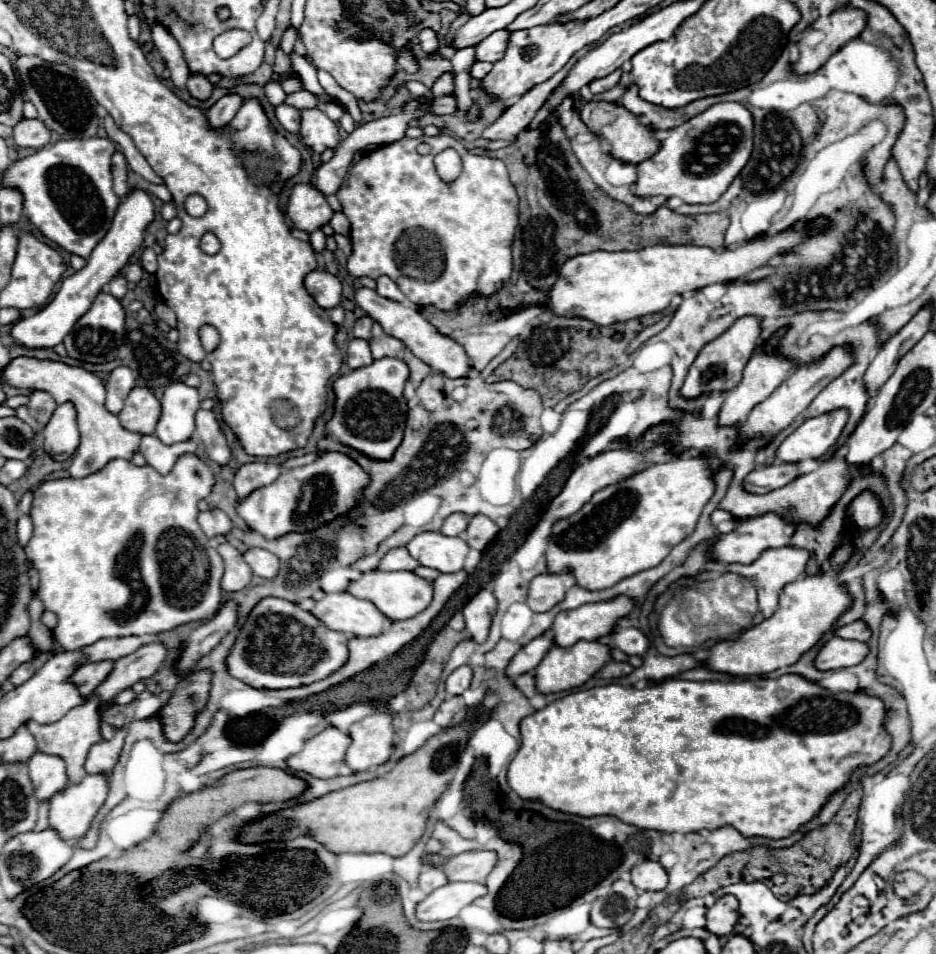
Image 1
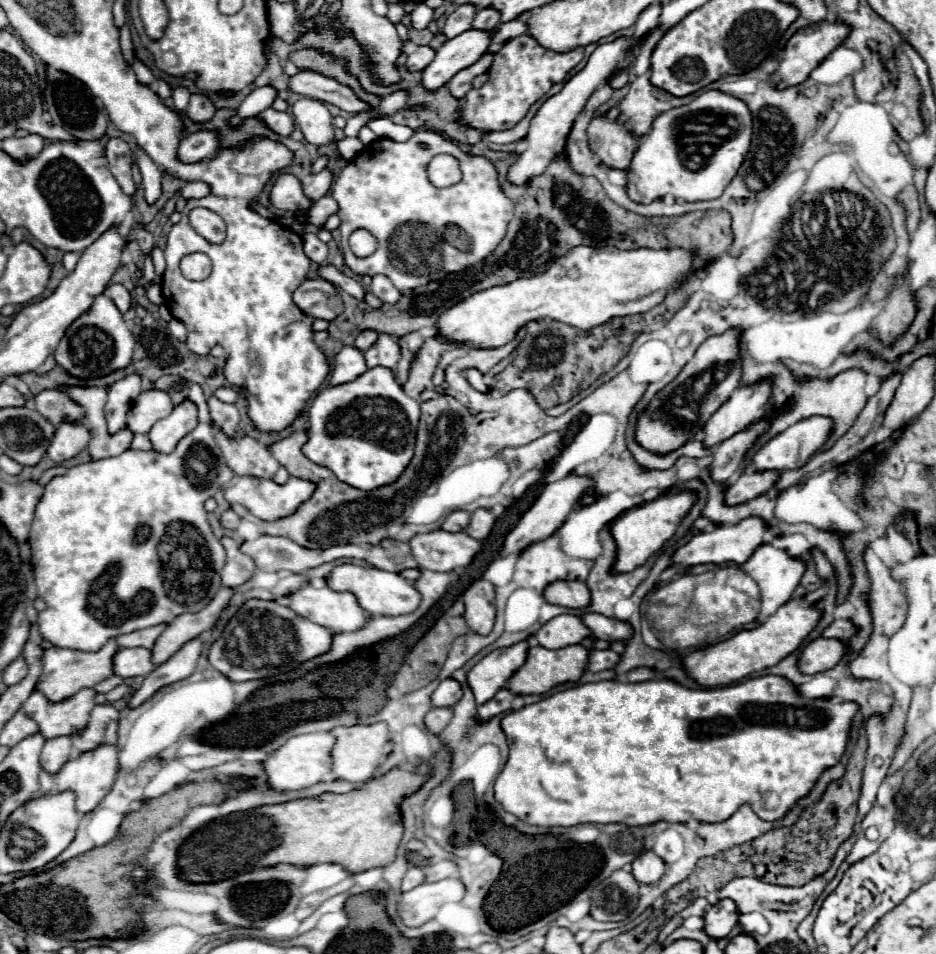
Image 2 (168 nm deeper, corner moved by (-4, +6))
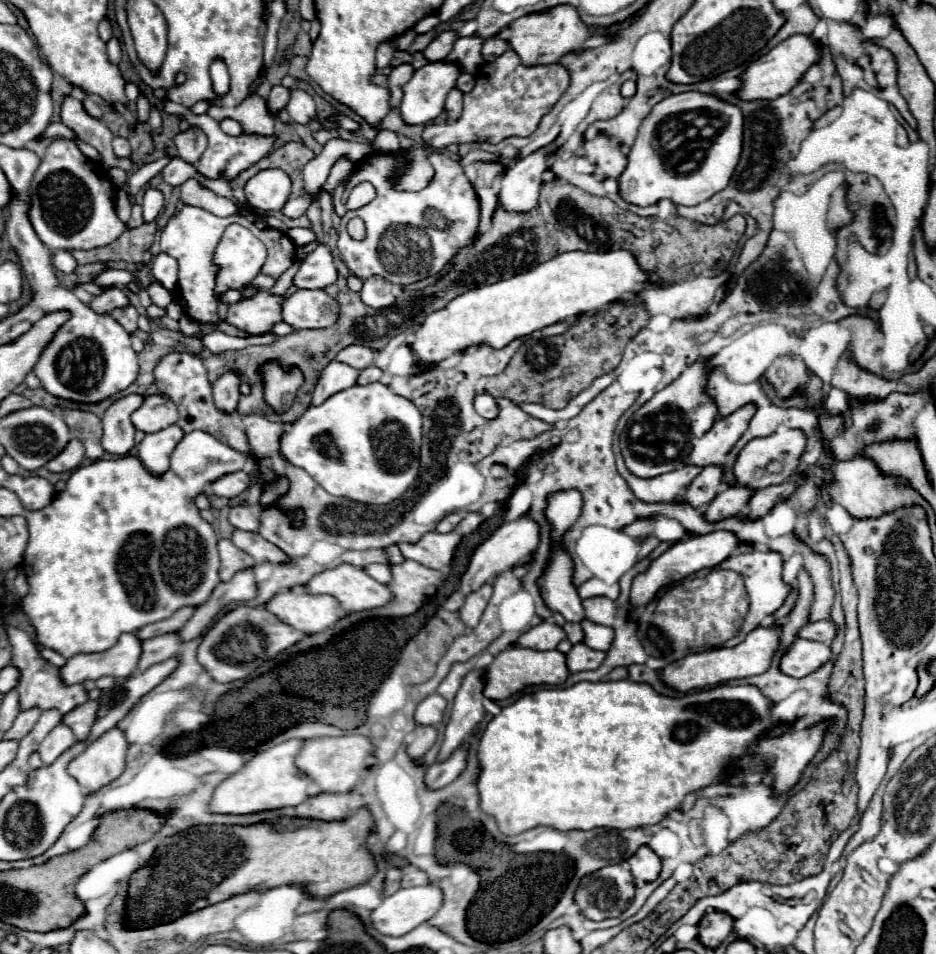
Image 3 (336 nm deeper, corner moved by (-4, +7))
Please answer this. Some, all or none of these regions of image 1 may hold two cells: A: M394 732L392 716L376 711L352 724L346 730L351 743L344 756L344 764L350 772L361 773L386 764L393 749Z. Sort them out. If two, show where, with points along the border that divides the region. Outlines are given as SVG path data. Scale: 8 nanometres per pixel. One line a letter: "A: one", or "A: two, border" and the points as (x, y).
A: one

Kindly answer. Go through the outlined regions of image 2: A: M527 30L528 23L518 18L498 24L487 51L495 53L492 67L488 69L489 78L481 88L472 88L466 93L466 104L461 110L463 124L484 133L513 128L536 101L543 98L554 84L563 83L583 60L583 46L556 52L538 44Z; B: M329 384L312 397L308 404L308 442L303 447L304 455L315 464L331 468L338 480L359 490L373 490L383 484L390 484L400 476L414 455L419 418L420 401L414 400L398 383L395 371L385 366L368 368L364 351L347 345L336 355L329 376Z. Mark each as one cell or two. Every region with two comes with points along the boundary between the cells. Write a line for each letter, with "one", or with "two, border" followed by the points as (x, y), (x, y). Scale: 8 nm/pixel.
A: two, border (526, 33), (511, 37), (495, 53)
B: two, border (369, 368), (351, 380), (328, 384)

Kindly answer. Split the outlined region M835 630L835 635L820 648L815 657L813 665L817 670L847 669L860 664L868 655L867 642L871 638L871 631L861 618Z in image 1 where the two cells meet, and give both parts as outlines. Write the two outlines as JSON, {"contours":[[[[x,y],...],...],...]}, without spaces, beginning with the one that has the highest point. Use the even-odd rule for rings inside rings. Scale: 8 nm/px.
{"contours":[[[[861,618],[835,630],[835,636],[839,636],[839,638],[844,638],[845,640],[856,640],[857,642],[867,643],[869,638],[871,638],[871,631],[868,629],[868,625]]],[[[832,635],[817,656],[813,665],[821,671],[837,671],[860,664],[869,652],[867,643],[856,640],[845,640],[839,636]]]]}

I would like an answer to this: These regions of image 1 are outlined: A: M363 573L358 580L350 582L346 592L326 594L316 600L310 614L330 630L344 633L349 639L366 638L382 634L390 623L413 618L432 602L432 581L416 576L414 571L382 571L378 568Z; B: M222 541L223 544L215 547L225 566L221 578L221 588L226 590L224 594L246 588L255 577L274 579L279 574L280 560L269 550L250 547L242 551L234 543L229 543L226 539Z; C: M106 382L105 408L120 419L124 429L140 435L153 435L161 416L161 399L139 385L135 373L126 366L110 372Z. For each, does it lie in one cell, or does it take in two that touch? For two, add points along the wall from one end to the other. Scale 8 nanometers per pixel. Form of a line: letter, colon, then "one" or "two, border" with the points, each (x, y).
A: two, border (346, 592), (369, 601), (390, 622)
B: two, border (242, 551), (243, 561), (249, 567), (254, 577)
C: two, border (138, 385), (127, 394), (123, 406), (117, 414)

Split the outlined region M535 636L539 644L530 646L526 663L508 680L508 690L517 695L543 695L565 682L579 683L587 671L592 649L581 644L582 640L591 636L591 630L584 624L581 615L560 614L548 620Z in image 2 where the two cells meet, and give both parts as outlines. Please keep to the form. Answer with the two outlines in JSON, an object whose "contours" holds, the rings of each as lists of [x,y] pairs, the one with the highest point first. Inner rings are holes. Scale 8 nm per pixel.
{"contours":[[[[565,613],[548,620],[535,633],[540,646],[548,649],[566,648],[591,636],[591,630],[584,624],[581,615]]],[[[581,643],[559,649],[548,649],[540,644],[532,644],[528,649],[526,663],[517,672],[514,672],[514,675],[508,680],[507,688],[517,695],[543,695],[565,682],[579,683],[582,675],[587,671],[591,649],[582,646]]]]}

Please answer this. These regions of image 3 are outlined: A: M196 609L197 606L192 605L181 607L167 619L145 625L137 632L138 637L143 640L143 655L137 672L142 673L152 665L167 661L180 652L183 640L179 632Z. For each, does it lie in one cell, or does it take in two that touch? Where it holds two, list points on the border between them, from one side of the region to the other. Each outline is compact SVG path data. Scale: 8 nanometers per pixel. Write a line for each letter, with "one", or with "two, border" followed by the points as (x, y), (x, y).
A: two, border (178, 632), (173, 630), (143, 640)

